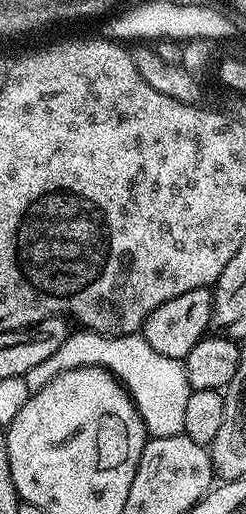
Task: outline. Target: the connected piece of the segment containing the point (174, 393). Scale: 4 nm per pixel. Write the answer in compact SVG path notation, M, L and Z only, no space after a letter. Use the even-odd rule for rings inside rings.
M79 328L71 331L64 344L48 355L37 367L26 373L28 391L32 394L40 391L56 375L64 371L79 369L85 365L98 365L117 377L126 387L126 392L138 408L142 422L146 425L150 437L171 437L182 433L184 427L184 410L188 404L188 395L192 391L188 383L186 367L182 361L172 359L168 355L160 355L148 347L148 343L138 333L129 333L123 337L109 337L103 333L94 333L91 329Z

